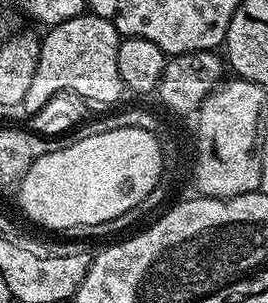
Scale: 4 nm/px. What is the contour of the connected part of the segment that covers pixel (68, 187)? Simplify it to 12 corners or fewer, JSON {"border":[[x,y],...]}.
{"border":[[122,128],[32,162],[22,211],[50,231],[129,216],[164,175]]}

